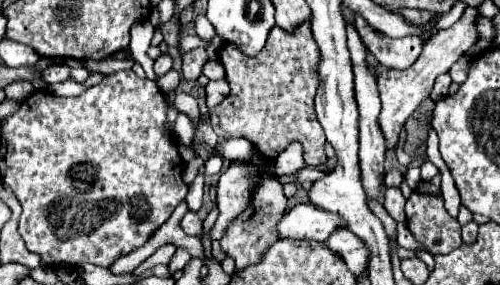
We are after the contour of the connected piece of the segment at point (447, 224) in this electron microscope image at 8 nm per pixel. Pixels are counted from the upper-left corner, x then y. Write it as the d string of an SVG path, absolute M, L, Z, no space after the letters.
M414 191L406 203L406 225L434 255L446 255L462 245L460 223L446 213L440 197L434 199Z

